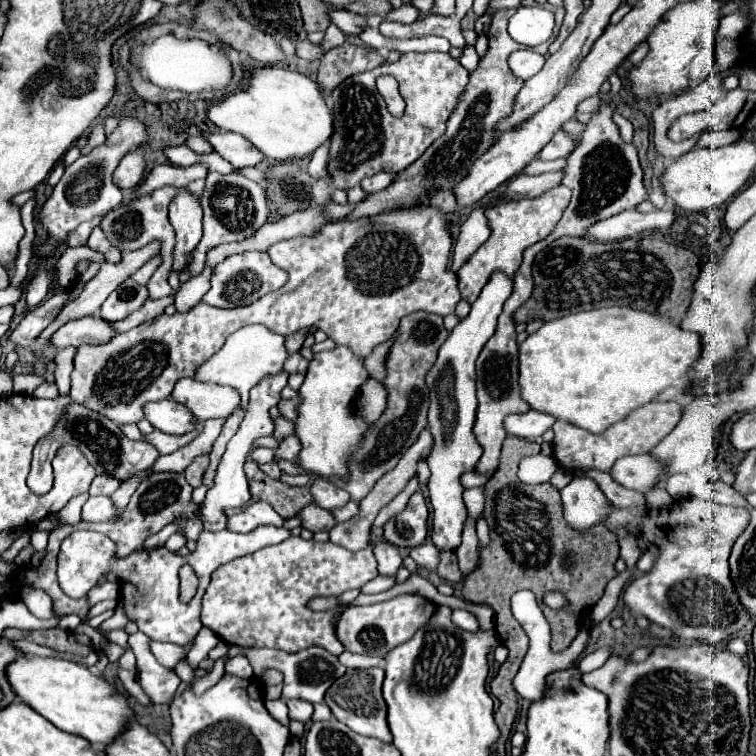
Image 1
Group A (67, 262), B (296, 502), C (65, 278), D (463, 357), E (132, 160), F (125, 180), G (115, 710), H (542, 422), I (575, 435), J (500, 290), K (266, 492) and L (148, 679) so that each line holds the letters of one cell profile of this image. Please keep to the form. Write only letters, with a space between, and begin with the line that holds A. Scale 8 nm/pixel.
A C
B K
D J
E F
G
H
I
L

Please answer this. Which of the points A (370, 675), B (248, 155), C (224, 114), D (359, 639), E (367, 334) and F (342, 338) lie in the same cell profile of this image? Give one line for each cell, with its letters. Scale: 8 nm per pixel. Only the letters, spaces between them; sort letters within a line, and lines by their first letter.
A
B
C
D
E F

